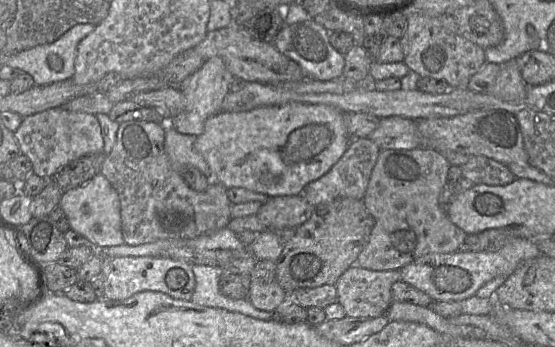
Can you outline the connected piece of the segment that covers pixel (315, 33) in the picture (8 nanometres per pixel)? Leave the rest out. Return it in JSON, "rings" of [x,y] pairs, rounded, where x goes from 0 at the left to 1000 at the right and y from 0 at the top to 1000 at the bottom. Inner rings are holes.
{"rings":[[[562,52],[524,72],[512,72],[499,98],[492,130],[499,144],[541,187],[551,222],[593,233],[618,222],[620,159],[595,127],[591,89]]]}

